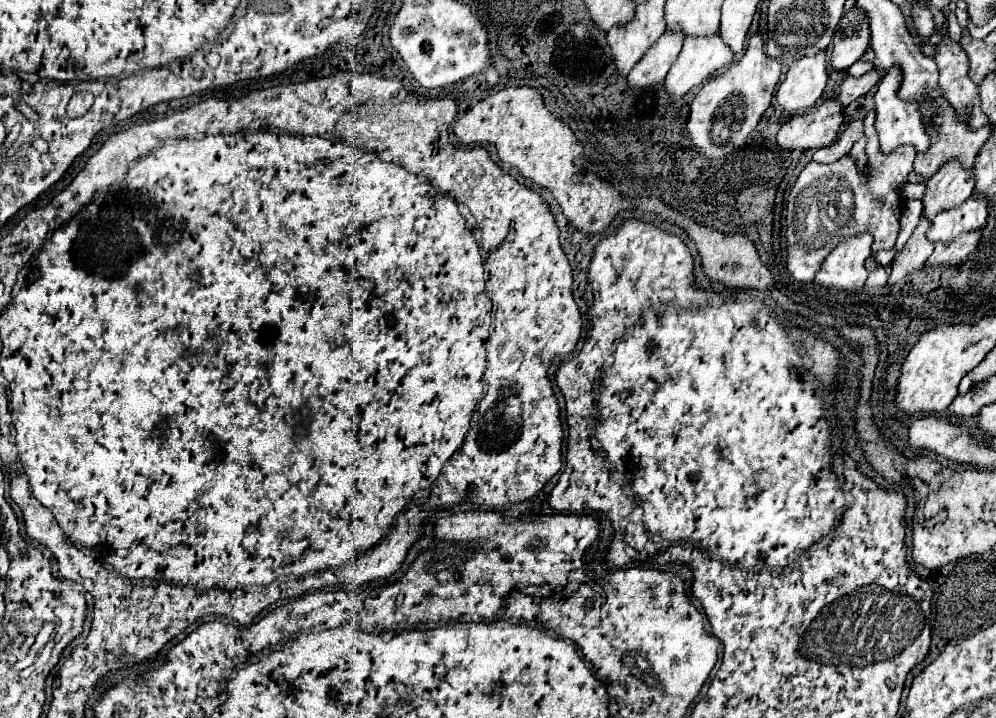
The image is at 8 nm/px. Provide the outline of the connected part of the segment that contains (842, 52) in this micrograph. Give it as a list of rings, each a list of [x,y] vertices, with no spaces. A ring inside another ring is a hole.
[[[859,5],[851,7],[839,21],[835,37],[833,37],[833,53],[831,65],[837,71],[851,67],[859,57],[869,49],[871,31],[867,11]]]

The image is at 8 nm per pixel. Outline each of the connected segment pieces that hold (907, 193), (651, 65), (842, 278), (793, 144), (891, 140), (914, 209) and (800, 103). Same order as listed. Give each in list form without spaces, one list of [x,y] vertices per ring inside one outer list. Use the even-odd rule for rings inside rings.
[[[908,182],[907,185],[903,187],[903,197],[905,197],[905,199],[923,199],[925,189],[927,189],[925,183],[913,185],[913,183]]]
[[[679,29],[665,31],[655,45],[641,57],[641,61],[631,69],[627,81],[631,87],[649,87],[657,81],[663,81],[669,67],[677,59],[681,45],[683,45],[683,33]]]
[[[865,231],[855,237],[845,237],[821,263],[815,275],[817,283],[837,287],[841,291],[855,291],[867,279],[865,259],[871,255],[873,237]]]
[[[827,99],[805,115],[791,117],[779,131],[781,149],[819,149],[835,141],[843,123],[843,105],[837,99]]]
[[[893,67],[887,71],[887,75],[881,79],[879,89],[875,93],[875,105],[877,105],[877,119],[875,129],[879,133],[881,149],[883,153],[891,153],[891,149],[897,149],[899,145],[913,145],[917,151],[925,151],[929,147],[929,135],[925,133],[925,127],[921,123],[921,111],[915,101],[903,101],[899,99],[899,81],[903,79],[903,73],[899,67]]]
[[[905,201],[905,205],[902,206],[901,210],[900,231],[895,243],[898,252],[914,232],[921,213],[923,213],[923,203],[921,201]]]
[[[825,51],[795,61],[777,89],[777,101],[783,109],[801,113],[817,103],[827,83]]]

